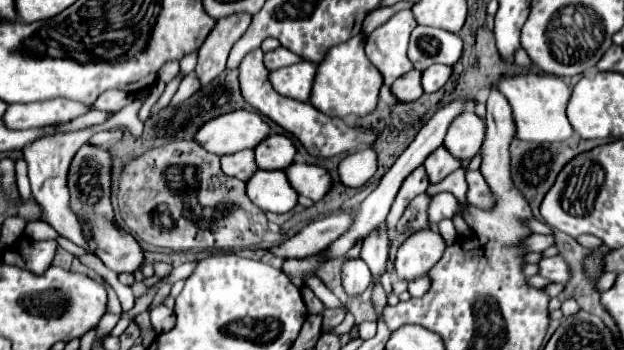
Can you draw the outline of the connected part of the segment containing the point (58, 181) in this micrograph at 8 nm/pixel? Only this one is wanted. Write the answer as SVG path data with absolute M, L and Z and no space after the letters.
M90 125L80 131L66 131L66 143L62 143L58 133L56 135L46 133L22 149L22 155L28 163L28 177L30 177L32 193L36 197L38 205L42 207L42 219L46 223L50 223L62 237L70 239L72 243L76 243L80 247L86 247L86 241L84 241L84 231L82 231L78 217L68 207L70 197L68 197L68 187L66 187L66 173L68 173L68 163L72 161L72 155L80 149L80 145L86 143L94 133L98 133L102 129L104 129L102 125Z

